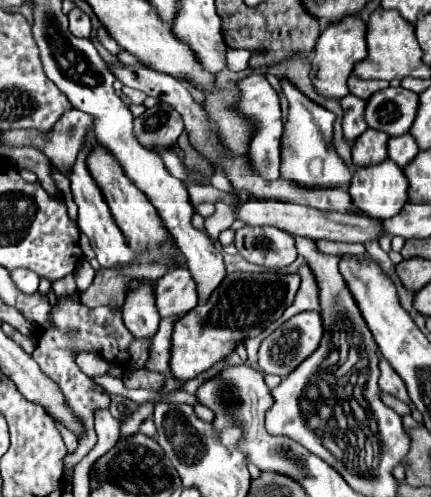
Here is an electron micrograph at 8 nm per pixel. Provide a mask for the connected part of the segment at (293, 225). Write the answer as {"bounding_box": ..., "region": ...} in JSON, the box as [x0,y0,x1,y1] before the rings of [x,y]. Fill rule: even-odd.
{"bounding_box":[236,200,380,242],"region":[[[248,200],[244,204],[240,204],[240,208],[236,210],[236,218],[244,220],[246,224],[268,224],[268,226],[276,226],[280,230],[286,230],[294,236],[306,236],[312,240],[336,240],[336,242],[366,242],[372,238],[380,238],[380,222],[374,218],[364,218],[364,216],[356,216],[350,212],[320,212],[316,208],[308,208],[308,206],[298,206],[298,204],[284,204],[284,202],[276,202],[276,200]]]}

